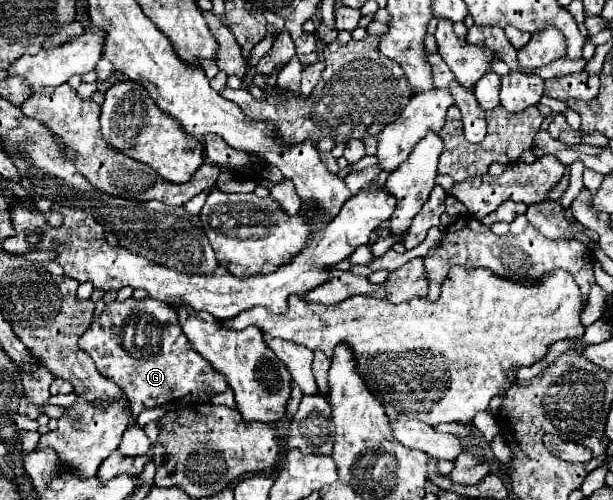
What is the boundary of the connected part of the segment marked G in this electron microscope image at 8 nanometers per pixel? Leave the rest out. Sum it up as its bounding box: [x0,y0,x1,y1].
[78,299,228,415]

